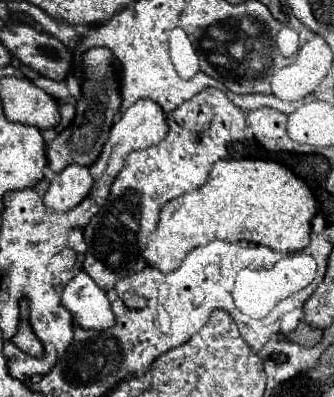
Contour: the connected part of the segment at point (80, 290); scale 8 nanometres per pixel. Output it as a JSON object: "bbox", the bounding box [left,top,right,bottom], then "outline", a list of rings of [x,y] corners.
{"bbox":[62,272,116,330],"outline":[[[78,272],[62,292],[62,304],[72,312],[74,322],[88,330],[108,330],[116,324],[116,316],[106,292],[86,274]]]}

